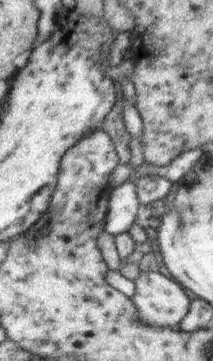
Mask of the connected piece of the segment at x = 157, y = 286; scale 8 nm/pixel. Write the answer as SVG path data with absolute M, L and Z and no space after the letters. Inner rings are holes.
M145 270L134 283L134 294L130 298L143 324L153 328L172 328L181 324L192 302L181 284L160 272Z

